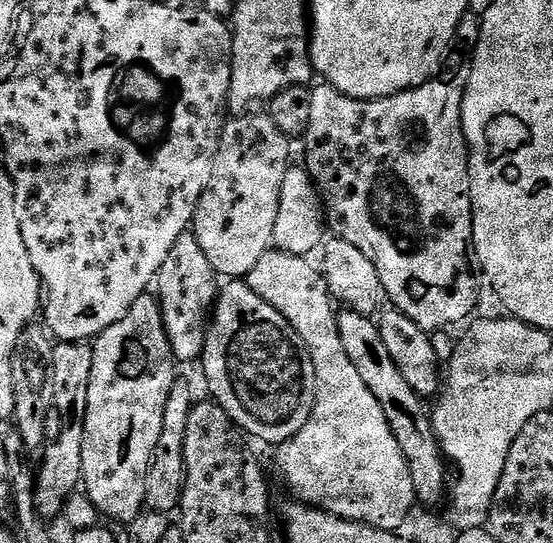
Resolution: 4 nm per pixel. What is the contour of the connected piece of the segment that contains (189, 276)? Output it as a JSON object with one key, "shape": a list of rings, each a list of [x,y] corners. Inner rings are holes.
{"shape":[[[194,232],[177,236],[177,244],[173,244],[169,256],[165,256],[165,264],[161,264],[153,286],[157,291],[159,307],[163,310],[165,332],[169,336],[176,363],[198,363],[203,357],[207,327],[215,309],[221,282],[213,264],[209,264],[209,260],[205,258],[205,251]]]}

